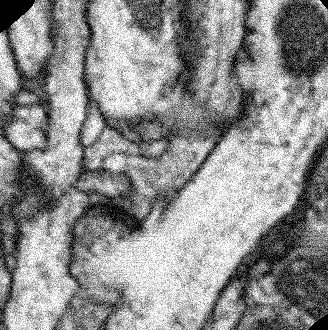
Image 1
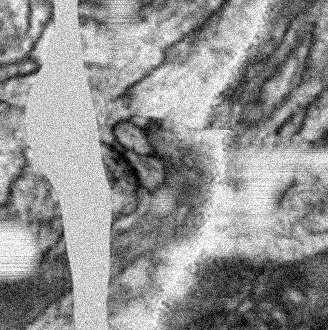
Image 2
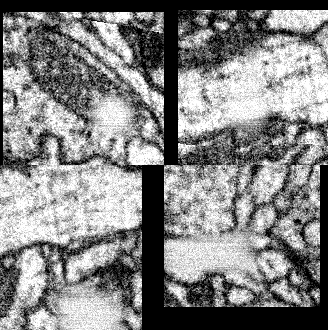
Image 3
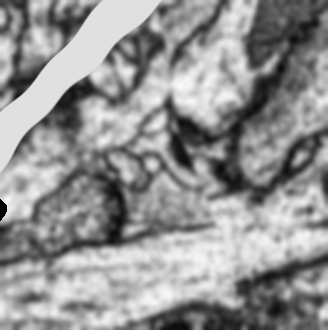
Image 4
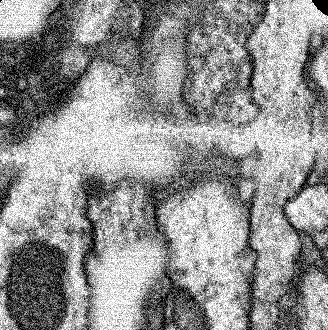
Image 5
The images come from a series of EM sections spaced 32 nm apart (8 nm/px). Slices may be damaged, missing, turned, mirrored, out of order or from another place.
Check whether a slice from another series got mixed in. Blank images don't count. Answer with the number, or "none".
3

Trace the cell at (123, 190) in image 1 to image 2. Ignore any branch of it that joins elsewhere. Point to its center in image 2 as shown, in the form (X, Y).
(130, 137)

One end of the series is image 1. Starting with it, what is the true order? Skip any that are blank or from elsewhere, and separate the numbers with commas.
1, 4, 5, 2

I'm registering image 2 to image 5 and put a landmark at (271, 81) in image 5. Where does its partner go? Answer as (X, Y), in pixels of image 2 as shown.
(1, 160)

